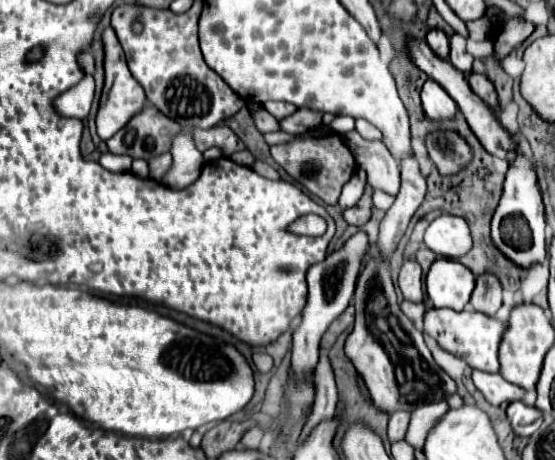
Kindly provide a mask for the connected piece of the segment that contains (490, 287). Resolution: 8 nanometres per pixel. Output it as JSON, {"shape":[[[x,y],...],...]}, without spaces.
{"shape":[[[482,274],[476,278],[476,288],[470,298],[470,308],[486,316],[494,316],[502,306],[502,286],[492,274]]]}

